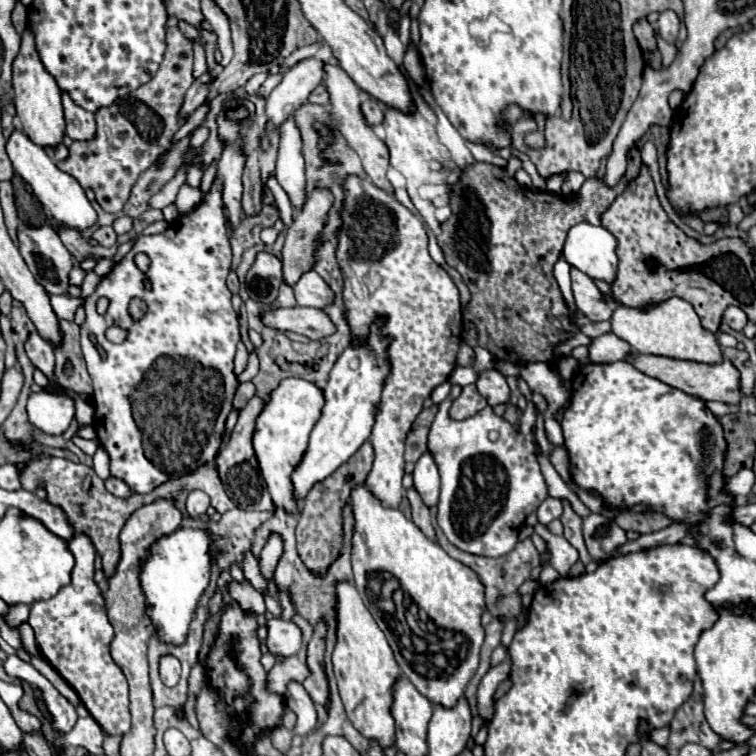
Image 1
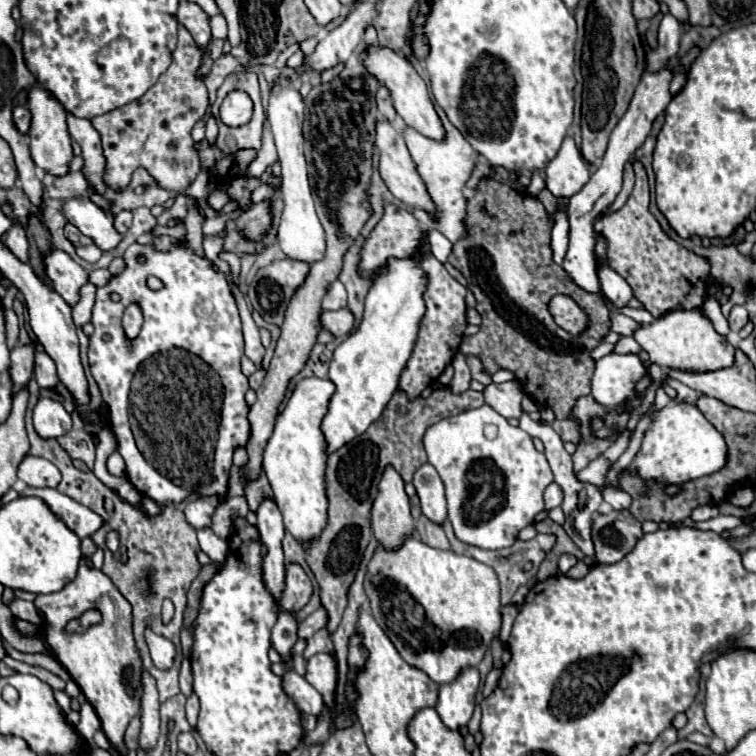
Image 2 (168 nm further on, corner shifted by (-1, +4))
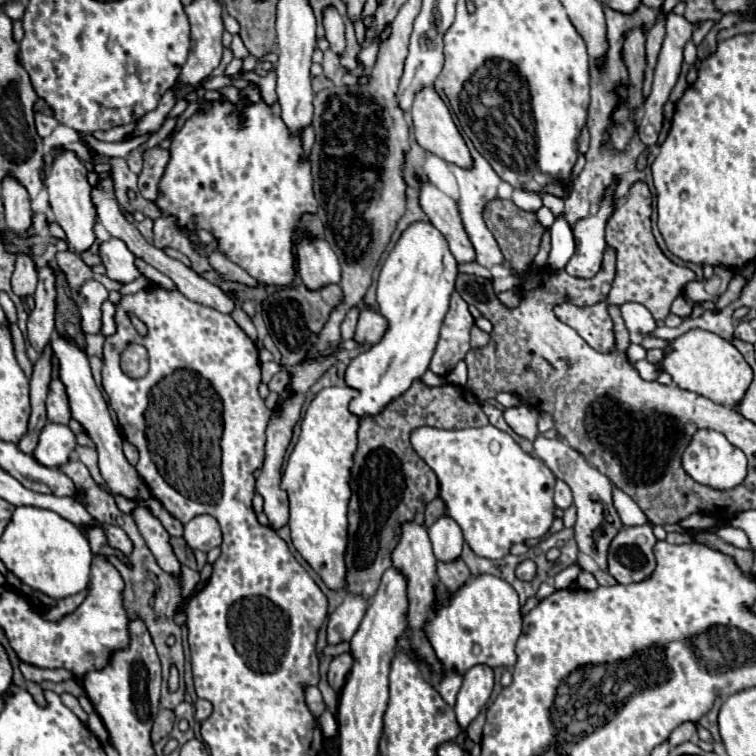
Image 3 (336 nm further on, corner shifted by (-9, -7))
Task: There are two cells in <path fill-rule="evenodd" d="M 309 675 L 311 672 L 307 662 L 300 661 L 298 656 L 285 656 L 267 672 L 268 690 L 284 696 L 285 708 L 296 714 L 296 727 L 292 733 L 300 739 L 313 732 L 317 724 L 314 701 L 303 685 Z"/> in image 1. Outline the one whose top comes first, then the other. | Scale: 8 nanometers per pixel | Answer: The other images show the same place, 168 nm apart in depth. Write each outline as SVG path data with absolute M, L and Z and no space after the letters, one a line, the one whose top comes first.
M285 656L281 662L275 662L274 667L270 672L267 672L268 690L272 693L278 693L284 696L286 686L290 681L304 682L311 675L307 662L300 661L298 656Z
M290 681L284 693L285 708L291 709L296 714L296 724L292 733L296 738L303 739L306 734L313 732L317 724L317 713L314 701L310 698L303 682Z

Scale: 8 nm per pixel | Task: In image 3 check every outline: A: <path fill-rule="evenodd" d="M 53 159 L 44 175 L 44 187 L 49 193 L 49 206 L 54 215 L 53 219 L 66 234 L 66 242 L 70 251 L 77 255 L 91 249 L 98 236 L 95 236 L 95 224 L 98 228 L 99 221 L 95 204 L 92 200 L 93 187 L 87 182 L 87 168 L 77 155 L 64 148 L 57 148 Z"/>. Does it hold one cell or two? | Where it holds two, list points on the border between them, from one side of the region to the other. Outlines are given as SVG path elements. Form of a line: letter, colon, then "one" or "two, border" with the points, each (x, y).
A: one

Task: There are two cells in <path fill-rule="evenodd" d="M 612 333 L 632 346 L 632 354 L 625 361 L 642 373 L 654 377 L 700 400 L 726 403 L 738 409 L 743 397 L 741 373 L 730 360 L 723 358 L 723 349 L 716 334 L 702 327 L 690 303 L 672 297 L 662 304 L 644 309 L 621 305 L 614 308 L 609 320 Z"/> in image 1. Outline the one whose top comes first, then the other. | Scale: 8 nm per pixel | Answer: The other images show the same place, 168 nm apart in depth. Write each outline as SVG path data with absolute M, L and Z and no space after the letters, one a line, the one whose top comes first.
M672 297L662 304L644 309L621 305L614 308L614 314L609 321L611 332L629 343L633 351L642 355L659 355L669 359L707 364L722 363L724 360L723 349L716 341L716 334L704 329L692 305L679 297Z
M632 351L625 361L632 363L636 369L649 377L654 377L700 400L718 401L732 406L732 409L738 409L743 397L741 373L730 360L724 359L722 363L717 364L696 363L696 361L669 359L659 355L642 355L642 353Z

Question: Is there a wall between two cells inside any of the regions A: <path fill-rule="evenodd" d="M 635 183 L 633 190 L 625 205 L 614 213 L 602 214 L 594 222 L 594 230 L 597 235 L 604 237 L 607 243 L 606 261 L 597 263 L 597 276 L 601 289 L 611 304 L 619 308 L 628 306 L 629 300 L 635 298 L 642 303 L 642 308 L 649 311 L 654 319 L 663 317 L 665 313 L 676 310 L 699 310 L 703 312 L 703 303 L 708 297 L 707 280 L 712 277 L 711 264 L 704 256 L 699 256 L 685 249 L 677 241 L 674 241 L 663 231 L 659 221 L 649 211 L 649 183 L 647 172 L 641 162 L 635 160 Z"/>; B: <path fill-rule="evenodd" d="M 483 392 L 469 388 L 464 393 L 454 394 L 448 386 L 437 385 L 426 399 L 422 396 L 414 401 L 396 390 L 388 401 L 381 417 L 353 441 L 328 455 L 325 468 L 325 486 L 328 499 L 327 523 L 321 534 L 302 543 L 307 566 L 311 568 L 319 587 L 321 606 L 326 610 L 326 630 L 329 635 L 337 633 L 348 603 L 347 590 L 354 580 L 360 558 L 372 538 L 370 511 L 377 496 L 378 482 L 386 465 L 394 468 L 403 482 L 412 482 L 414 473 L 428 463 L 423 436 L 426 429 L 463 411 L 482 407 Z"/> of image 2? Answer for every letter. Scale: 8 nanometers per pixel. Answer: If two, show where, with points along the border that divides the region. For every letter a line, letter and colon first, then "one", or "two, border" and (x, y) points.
A: two, border (606, 259), (606, 262), (628, 284), (633, 297)
B: one

